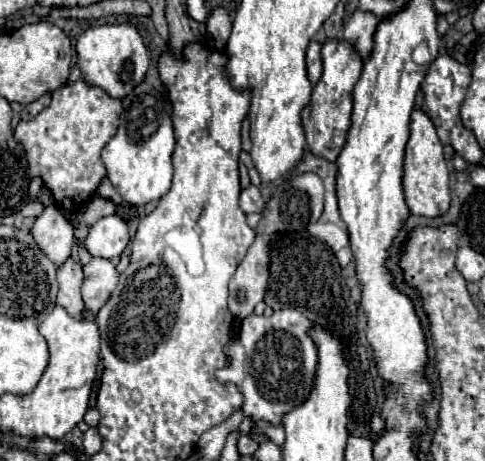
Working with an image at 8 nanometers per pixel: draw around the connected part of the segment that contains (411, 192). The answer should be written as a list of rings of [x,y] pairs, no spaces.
[[[415,108],[411,114],[411,136],[407,140],[405,160],[403,160],[403,192],[411,214],[421,214],[429,218],[445,214],[451,202],[449,172],[443,158],[443,144],[439,142],[431,118],[419,108]]]

